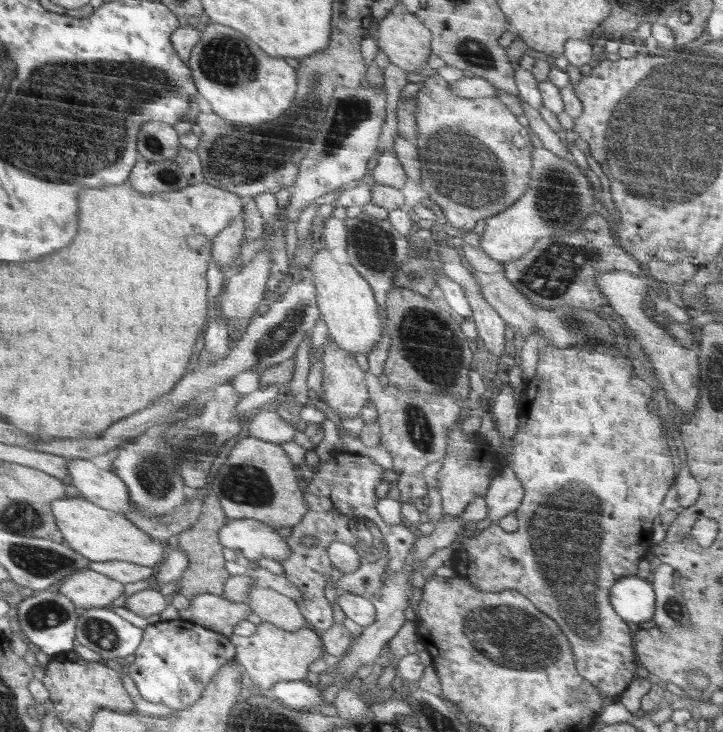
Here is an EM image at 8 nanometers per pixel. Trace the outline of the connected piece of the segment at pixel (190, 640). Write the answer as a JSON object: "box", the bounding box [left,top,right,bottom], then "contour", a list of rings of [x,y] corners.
{"box":[125,618,236,712],"contour":[[[182,618],[158,621],[143,630],[135,660],[126,665],[125,673],[134,681],[144,700],[162,703],[176,712],[187,710],[201,701],[202,694],[213,682],[218,670],[232,658],[236,658],[232,636]]]}

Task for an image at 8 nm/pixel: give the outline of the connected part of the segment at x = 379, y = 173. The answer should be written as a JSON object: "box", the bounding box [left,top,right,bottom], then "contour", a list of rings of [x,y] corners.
{"box":[371,148,408,189],"contour":[[[392,148],[381,150],[373,163],[371,174],[377,184],[393,186],[397,189],[401,189],[406,184],[408,177],[401,161],[397,158],[397,153]]]}

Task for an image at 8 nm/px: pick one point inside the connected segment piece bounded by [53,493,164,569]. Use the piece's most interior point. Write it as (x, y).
(101, 535)

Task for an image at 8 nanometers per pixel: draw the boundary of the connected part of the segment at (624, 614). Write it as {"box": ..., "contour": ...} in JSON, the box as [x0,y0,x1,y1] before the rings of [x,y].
{"box":[610,576,654,624],"contour":[[[637,576],[621,578],[612,586],[610,596],[614,610],[626,622],[651,624],[654,614],[654,592],[650,580]]]}

